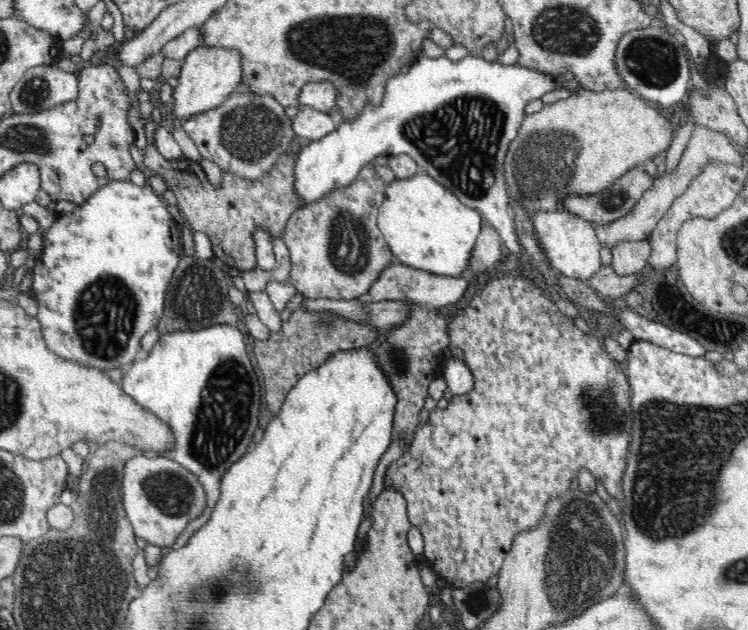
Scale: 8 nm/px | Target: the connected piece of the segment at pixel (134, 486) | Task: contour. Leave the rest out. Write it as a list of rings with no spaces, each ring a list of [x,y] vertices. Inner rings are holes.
[[[134,456],[124,468],[124,508],[134,528],[136,538],[144,538],[148,544],[156,544],[170,550],[184,534],[192,520],[198,520],[206,510],[206,492],[194,474],[182,470],[180,464],[164,458]]]

